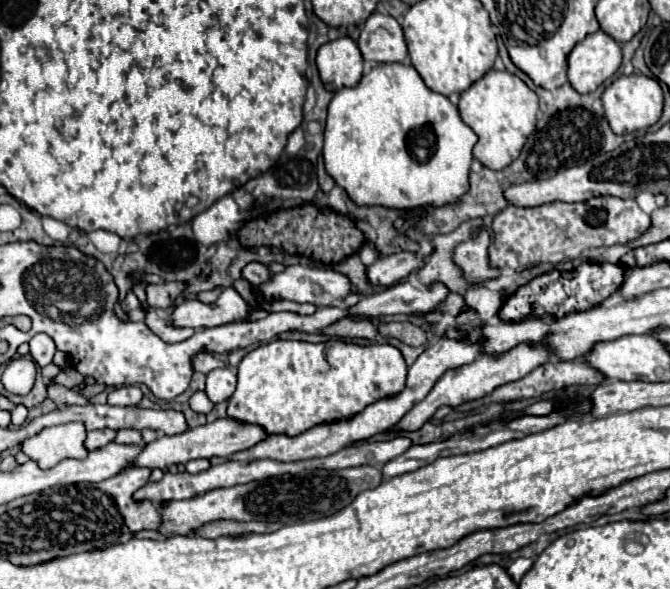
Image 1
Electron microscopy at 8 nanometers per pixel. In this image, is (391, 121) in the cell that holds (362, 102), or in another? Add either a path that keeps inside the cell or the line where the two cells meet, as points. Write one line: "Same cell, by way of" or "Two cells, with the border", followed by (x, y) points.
Same cell, by way of (375, 116)

